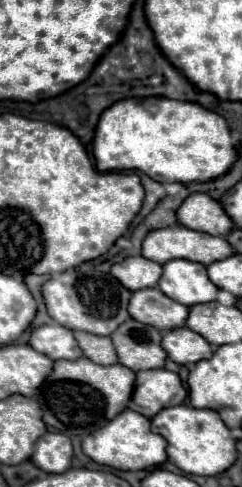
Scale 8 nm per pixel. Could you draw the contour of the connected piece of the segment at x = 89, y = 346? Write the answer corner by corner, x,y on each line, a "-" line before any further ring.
75,332
75,338
77,338
83,354
89,360
93,360
95,364
111,366
111,364
119,362
111,338
107,338
107,336
95,336
95,334
89,334
89,332

